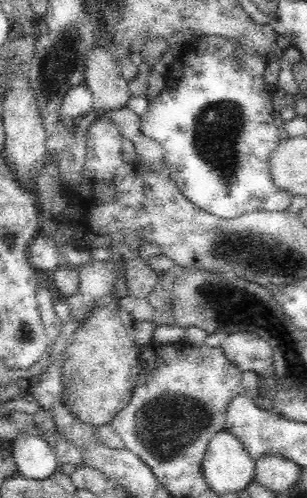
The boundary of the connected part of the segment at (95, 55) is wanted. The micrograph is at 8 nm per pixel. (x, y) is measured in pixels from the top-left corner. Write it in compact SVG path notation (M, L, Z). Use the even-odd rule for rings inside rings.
M91 48L86 54L85 83L92 93L92 108L77 120L78 129L85 132L105 112L127 107L132 96L129 80L121 74L119 63L109 49Z

